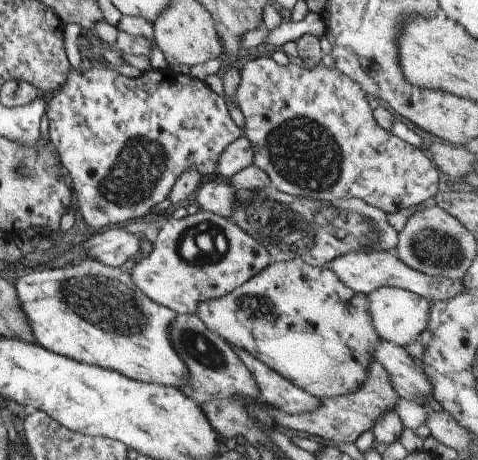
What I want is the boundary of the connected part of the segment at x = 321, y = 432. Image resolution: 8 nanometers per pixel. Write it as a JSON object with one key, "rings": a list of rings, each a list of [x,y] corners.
{"rings":[[[371,362],[368,365],[368,370],[366,373],[366,378],[363,383],[351,394],[332,397],[332,398],[322,398],[320,400],[320,406],[314,409],[312,412],[307,412],[299,415],[291,415],[287,412],[282,412],[267,406],[265,403],[261,402],[260,405],[265,405],[266,410],[271,412],[273,417],[276,419],[276,427],[287,433],[294,433],[298,435],[317,435],[317,437],[322,437],[323,439],[329,439],[329,441],[334,441],[335,443],[353,443],[363,431],[369,431],[374,426],[376,419],[385,412],[395,411],[397,407],[396,400],[398,399],[396,391],[390,385],[390,377],[387,372],[384,371],[383,366],[379,362]]]}

